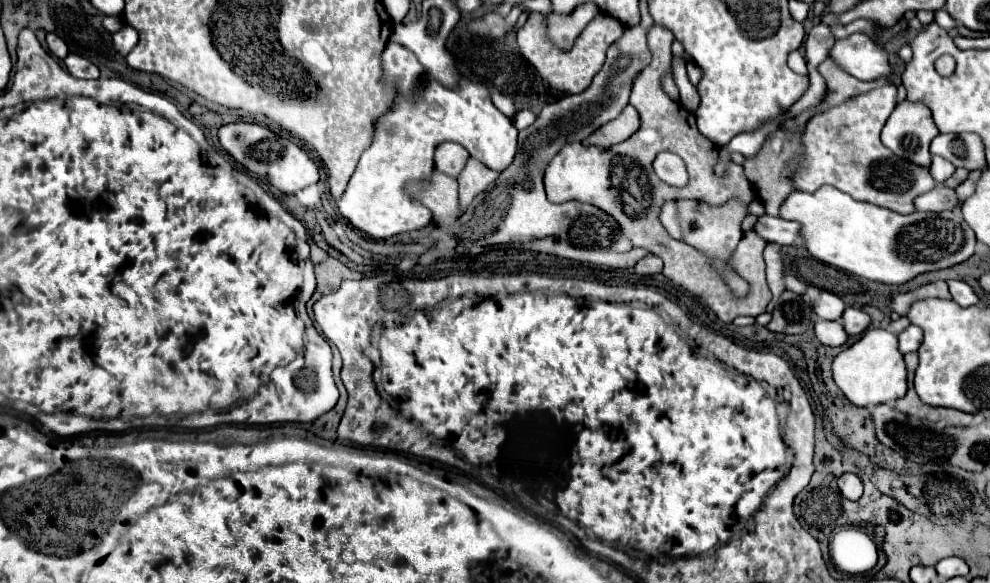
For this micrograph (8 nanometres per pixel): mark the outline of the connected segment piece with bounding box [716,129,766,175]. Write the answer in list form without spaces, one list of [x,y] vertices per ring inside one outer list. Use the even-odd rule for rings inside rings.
[[[756,129],[756,131],[744,131],[744,133],[738,133],[738,135],[730,141],[730,145],[726,145],[726,147],[722,147],[722,149],[720,149],[722,163],[718,163],[716,173],[718,173],[718,175],[724,175],[726,163],[730,161],[730,157],[728,157],[728,153],[730,153],[730,151],[738,151],[738,153],[742,153],[744,157],[756,155],[756,153],[760,151],[762,143],[764,143],[764,137],[766,137],[766,131],[760,131],[760,129]]]

